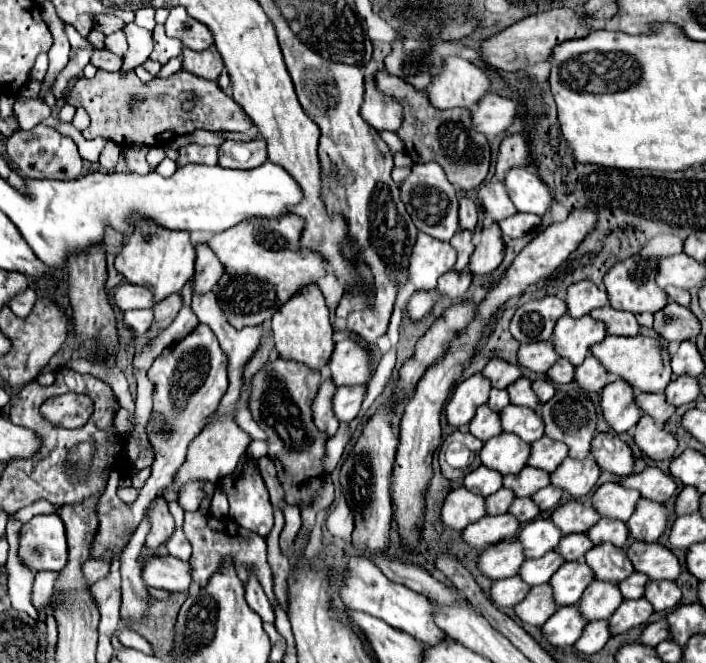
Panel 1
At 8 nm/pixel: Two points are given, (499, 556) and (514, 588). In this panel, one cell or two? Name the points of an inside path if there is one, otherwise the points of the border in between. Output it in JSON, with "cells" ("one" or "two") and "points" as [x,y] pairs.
{"cells":"two","points":[[492,581],[504,580],[505,578],[512,578],[513,576],[518,575]]}

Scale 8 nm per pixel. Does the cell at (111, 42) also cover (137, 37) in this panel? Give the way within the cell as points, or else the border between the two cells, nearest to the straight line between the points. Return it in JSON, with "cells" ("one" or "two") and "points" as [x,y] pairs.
{"cells":"two","points":[[123,29],[128,42],[128,54],[125,56],[125,59],[123,59]]}

